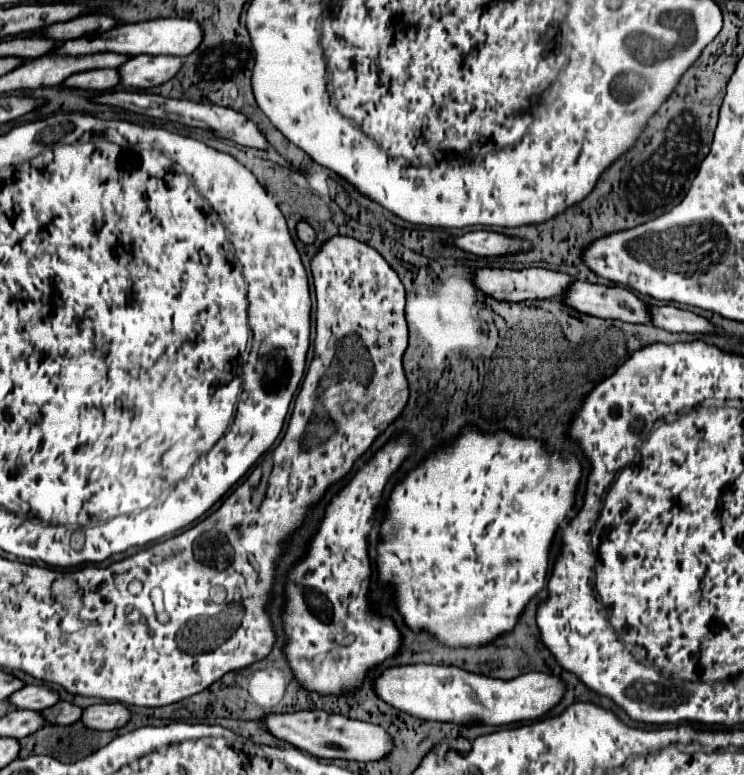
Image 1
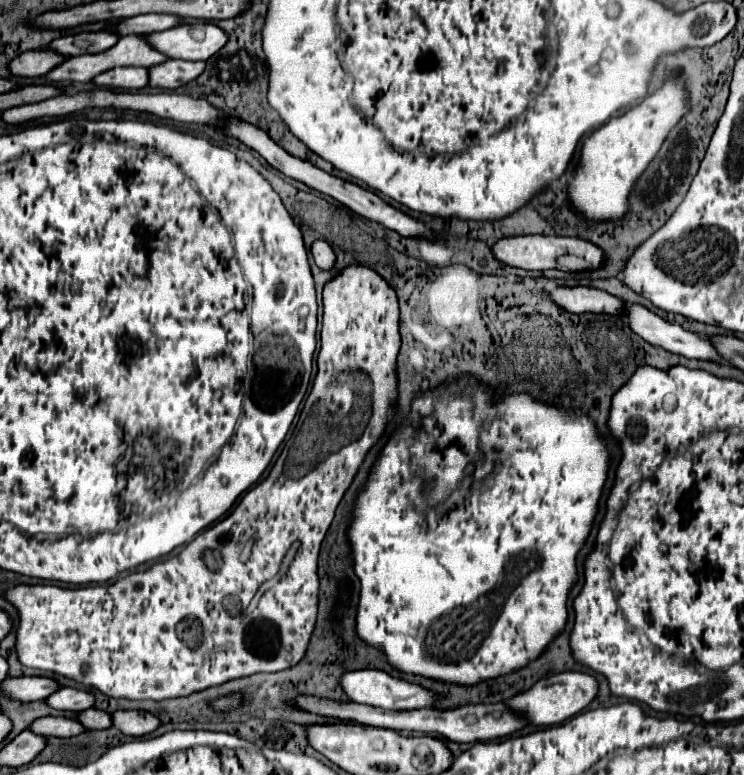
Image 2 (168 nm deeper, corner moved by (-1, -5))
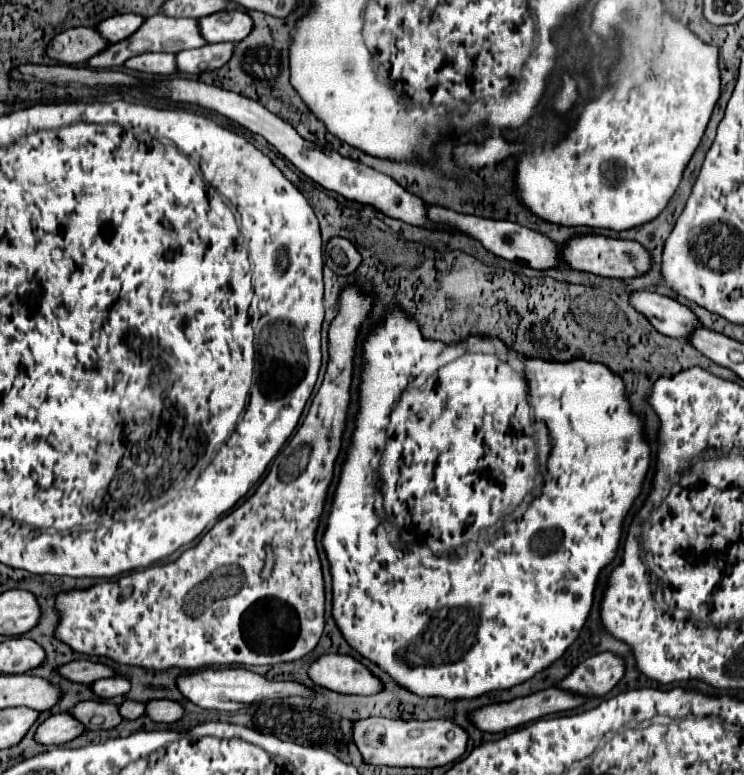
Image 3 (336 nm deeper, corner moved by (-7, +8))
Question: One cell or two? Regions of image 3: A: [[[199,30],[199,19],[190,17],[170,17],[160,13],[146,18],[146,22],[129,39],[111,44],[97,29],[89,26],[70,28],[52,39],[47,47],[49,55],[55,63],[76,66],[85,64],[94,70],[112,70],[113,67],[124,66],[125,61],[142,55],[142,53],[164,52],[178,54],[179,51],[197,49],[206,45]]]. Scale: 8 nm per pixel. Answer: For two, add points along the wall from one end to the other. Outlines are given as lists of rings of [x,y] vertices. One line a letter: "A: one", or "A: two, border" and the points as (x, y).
A: two, border (111, 44), (94, 54), (86, 64)

